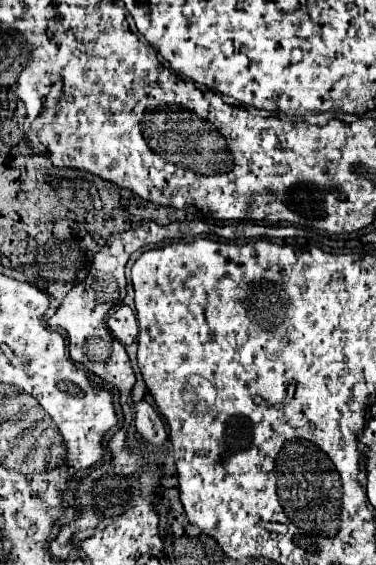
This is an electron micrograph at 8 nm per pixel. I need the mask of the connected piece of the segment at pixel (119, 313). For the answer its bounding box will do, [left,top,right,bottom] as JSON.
[107,304,139,344]

